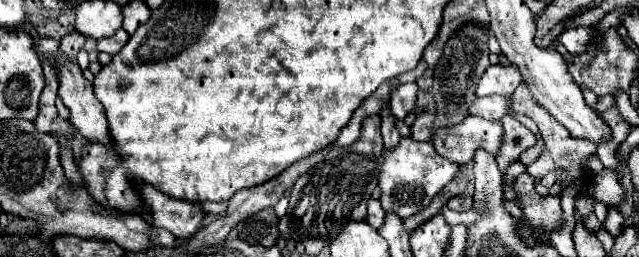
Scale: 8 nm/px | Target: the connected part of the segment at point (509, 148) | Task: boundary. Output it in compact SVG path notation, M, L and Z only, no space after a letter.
M503 117L501 123L505 129L505 137L503 137L503 145L495 159L497 159L499 171L505 175L507 167L519 161L523 151L537 145L537 137L527 127L523 127L515 117Z

